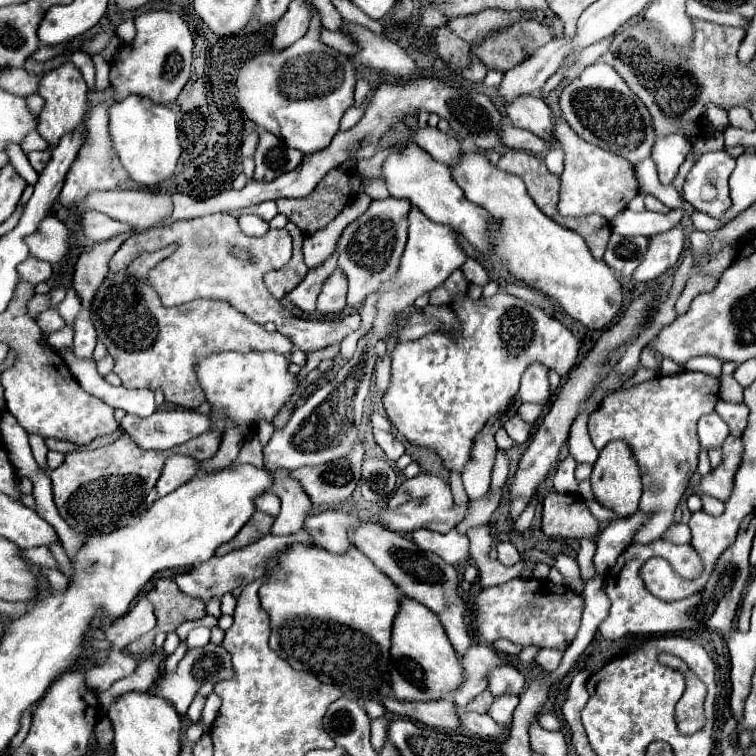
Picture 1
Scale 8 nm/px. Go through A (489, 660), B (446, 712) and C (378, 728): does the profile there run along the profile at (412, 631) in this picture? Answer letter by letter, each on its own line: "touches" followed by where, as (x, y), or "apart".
A: touches (462, 676)
B: touches (417, 700)
C: apart

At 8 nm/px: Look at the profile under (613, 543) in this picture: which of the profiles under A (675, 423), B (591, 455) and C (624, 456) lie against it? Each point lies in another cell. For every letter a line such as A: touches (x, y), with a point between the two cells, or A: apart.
A: touches (643, 512)
B: apart
C: touches (628, 515)

